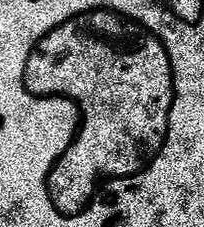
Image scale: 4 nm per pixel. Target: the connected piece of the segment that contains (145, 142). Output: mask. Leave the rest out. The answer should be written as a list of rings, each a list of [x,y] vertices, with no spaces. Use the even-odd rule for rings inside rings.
[[[61,30],[61,34],[53,34],[33,58],[61,58],[65,78],[73,78],[73,90],[69,90],[69,82],[65,82],[65,90],[57,90],[57,86],[49,86],[49,66],[45,66],[45,70],[41,70],[45,78],[41,78],[41,90],[37,90],[37,94],[73,94],[73,98],[81,98],[81,106],[85,106],[85,134],[81,134],[85,146],[77,146],[77,150],[89,154],[89,186],[93,186],[97,174],[133,174],[141,162],[153,158],[153,150],[157,150],[161,138],[165,138],[165,126],[173,107],[169,98],[169,62],[165,62],[161,46],[149,46],[149,50],[141,50],[141,54],[117,54],[117,50],[101,46],[101,42],[85,42],[85,38]]]

